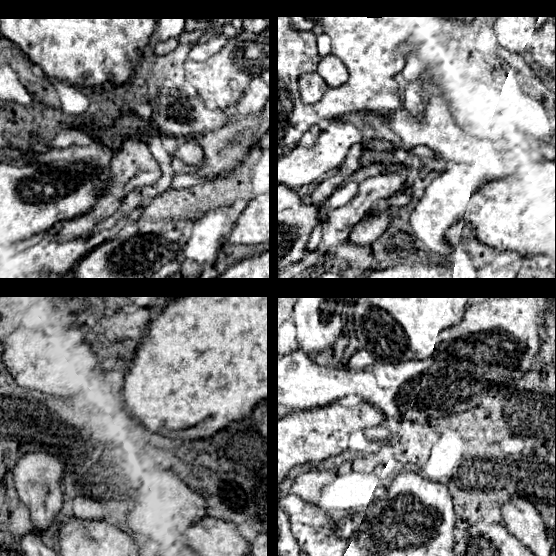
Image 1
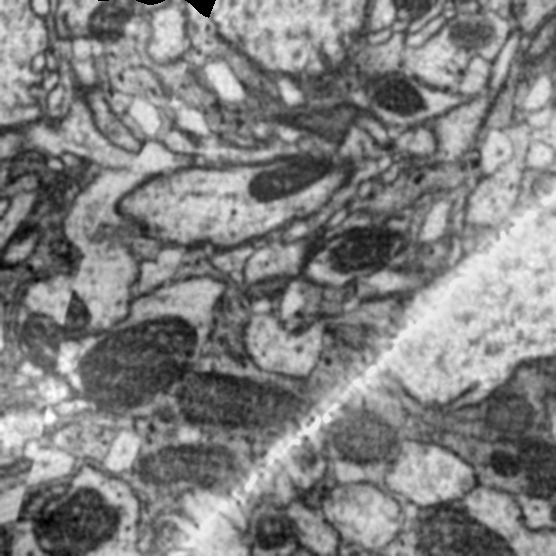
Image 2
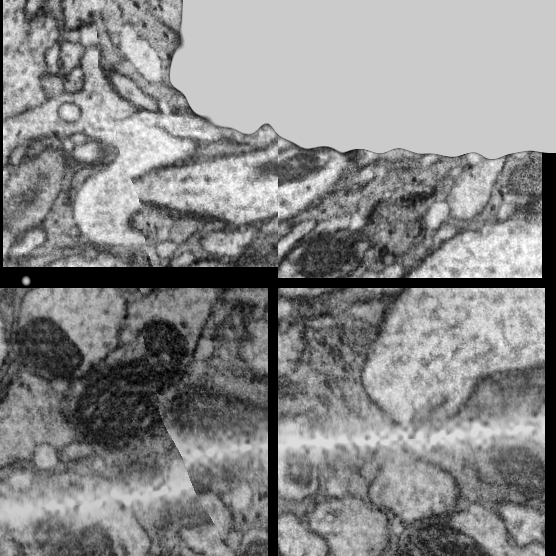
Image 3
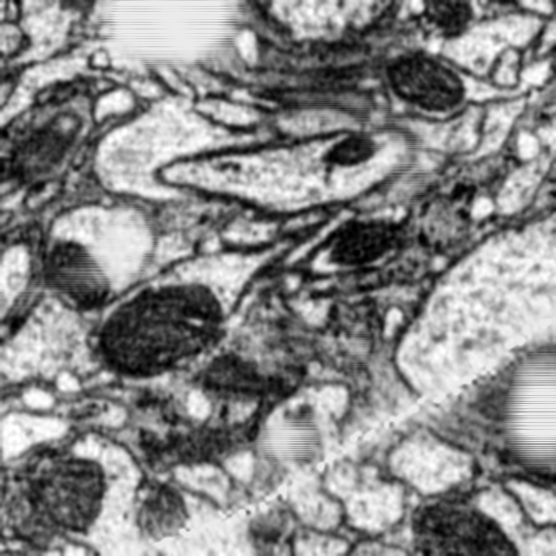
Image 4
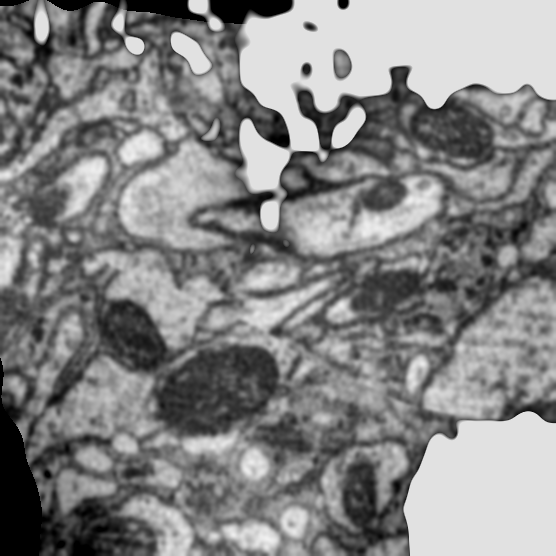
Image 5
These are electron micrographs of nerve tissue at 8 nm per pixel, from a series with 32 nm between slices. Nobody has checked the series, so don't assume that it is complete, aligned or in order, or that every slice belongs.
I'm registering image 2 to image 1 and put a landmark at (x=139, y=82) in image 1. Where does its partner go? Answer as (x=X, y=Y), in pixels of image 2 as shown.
(x=357, y=72)

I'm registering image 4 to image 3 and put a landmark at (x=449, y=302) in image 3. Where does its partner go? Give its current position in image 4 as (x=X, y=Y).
(x=484, y=289)

